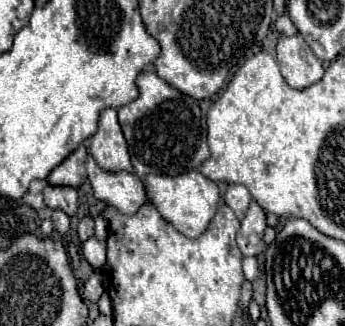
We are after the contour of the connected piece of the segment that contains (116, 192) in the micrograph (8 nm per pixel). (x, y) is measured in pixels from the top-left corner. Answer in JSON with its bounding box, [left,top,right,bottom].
[86,155,148,215]

